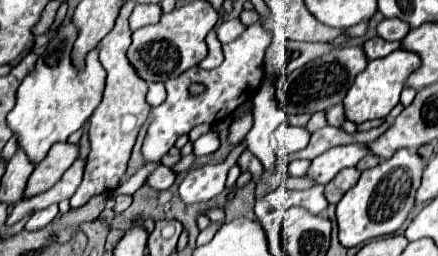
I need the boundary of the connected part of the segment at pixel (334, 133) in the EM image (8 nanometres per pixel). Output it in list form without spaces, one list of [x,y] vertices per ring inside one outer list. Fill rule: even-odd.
[[[384,122],[376,129],[370,129],[370,131],[356,131],[356,133],[346,133],[344,129],[340,127],[332,127],[332,125],[326,125],[318,131],[312,133],[312,139],[308,143],[306,149],[298,151],[292,155],[292,159],[314,159],[318,155],[322,155],[324,151],[328,151],[330,147],[336,147],[336,145],[348,145],[348,143],[372,143],[376,141],[380,135],[384,133],[390,127],[389,122]]]

